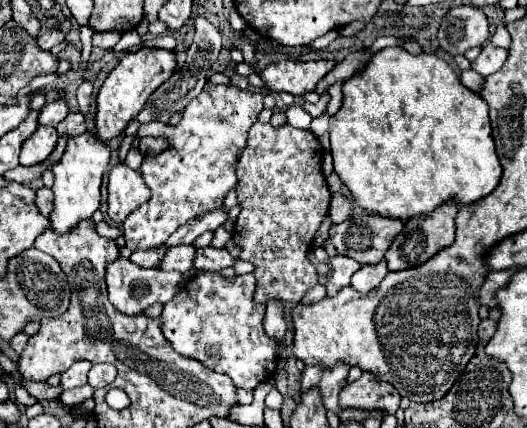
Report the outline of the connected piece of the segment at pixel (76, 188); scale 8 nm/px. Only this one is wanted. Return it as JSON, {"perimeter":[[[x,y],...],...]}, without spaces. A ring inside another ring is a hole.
{"perimeter":[[[85,131],[83,135],[71,137],[67,141],[67,149],[61,161],[51,169],[55,175],[55,183],[53,183],[55,209],[51,213],[51,229],[57,229],[57,233],[67,233],[73,225],[77,225],[77,221],[89,219],[93,211],[99,209],[99,201],[101,201],[99,189],[101,189],[103,173],[109,165],[109,157],[111,157],[109,147],[101,139],[97,139],[95,131]]]}

